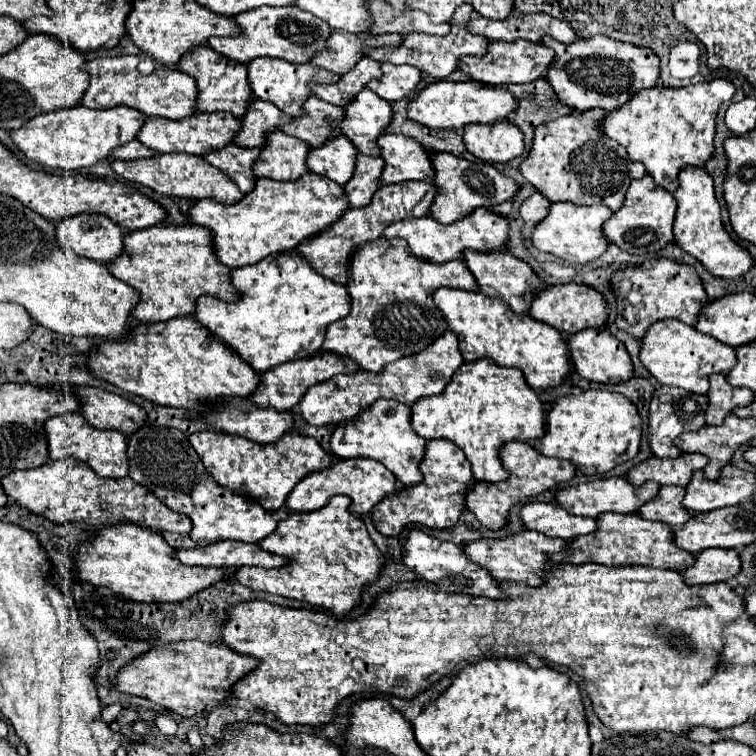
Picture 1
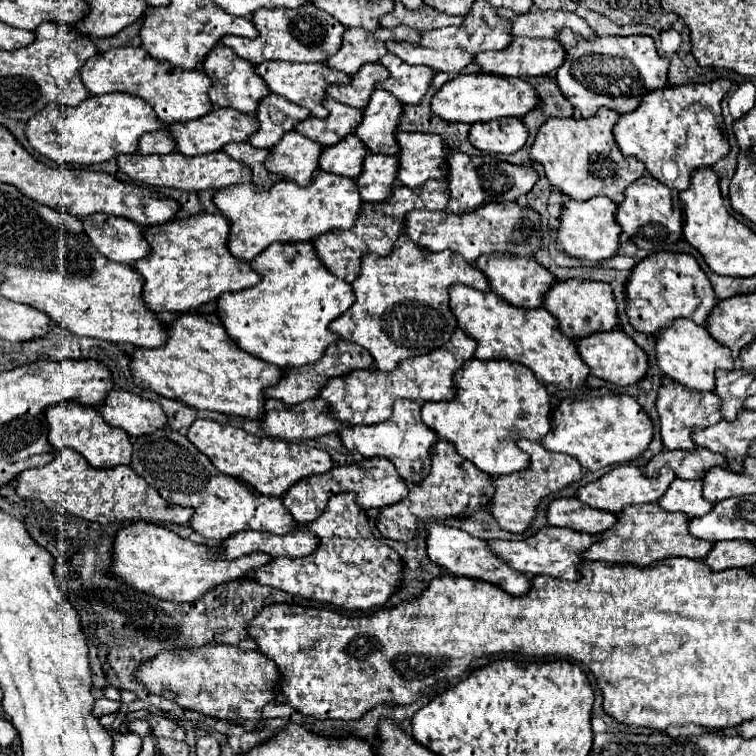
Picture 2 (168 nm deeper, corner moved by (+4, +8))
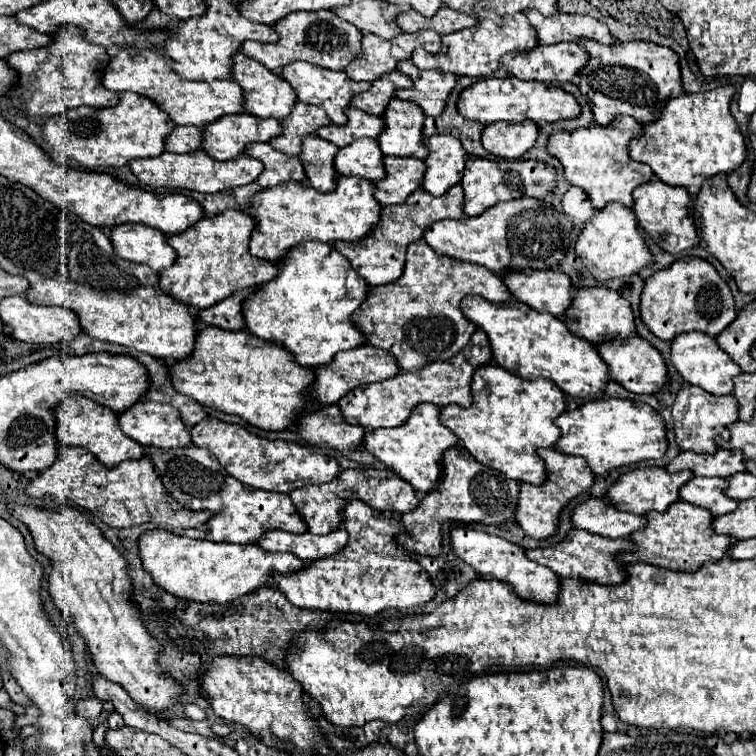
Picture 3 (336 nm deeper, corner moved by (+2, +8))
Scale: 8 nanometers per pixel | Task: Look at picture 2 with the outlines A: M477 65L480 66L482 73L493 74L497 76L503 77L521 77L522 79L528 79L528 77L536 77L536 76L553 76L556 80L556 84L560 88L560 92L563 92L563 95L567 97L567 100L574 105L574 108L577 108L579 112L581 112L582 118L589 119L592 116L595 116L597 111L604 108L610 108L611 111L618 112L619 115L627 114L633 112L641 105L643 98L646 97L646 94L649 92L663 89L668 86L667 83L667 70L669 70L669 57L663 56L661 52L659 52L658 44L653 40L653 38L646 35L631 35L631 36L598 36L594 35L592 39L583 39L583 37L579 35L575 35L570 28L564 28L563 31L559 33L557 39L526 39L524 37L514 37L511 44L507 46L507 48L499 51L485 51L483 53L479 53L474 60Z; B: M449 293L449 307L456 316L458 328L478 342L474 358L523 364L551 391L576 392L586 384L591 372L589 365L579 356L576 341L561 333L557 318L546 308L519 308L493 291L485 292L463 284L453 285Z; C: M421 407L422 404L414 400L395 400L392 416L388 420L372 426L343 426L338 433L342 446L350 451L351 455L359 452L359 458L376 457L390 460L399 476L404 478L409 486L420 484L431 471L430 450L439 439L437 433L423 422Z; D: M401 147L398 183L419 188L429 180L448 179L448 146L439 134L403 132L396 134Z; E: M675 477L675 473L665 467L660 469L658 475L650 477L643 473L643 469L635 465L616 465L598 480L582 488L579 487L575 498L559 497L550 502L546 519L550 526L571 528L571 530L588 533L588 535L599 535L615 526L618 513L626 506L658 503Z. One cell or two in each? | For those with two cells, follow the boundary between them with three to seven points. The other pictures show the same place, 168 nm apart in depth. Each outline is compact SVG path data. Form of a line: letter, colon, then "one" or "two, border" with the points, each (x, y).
A: two, border (556, 40), (561, 44), (565, 56), (554, 75)
B: one
C: one
D: one
E: two, border (576, 497), (593, 507), (613, 511), (617, 514)

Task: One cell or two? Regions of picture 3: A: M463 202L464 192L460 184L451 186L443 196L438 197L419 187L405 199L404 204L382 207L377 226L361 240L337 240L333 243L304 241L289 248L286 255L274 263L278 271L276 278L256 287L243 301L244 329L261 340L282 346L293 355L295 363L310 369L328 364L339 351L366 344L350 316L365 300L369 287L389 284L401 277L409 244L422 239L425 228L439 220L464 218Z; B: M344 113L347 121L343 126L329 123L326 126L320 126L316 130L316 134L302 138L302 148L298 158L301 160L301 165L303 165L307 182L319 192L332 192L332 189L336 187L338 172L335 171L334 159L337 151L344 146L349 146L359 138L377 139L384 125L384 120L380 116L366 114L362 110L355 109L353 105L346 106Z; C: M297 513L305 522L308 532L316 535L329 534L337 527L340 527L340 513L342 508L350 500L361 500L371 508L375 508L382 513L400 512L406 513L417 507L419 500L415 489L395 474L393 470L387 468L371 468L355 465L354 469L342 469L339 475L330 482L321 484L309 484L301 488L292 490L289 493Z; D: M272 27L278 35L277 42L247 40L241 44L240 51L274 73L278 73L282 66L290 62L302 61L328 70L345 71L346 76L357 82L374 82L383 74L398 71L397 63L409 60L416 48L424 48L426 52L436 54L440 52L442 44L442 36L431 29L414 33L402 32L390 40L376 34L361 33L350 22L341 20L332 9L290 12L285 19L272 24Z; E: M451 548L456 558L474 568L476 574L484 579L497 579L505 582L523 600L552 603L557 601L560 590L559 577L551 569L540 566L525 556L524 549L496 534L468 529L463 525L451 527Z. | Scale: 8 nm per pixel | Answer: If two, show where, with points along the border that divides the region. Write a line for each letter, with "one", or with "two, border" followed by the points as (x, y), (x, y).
A: two, border (332, 243), (348, 261), (352, 269), (369, 286)
B: two, border (315, 134), (331, 141), (339, 148)
C: one
D: two, border (363, 33), (360, 40), (360, 51), (345, 66), (344, 70)
E: one

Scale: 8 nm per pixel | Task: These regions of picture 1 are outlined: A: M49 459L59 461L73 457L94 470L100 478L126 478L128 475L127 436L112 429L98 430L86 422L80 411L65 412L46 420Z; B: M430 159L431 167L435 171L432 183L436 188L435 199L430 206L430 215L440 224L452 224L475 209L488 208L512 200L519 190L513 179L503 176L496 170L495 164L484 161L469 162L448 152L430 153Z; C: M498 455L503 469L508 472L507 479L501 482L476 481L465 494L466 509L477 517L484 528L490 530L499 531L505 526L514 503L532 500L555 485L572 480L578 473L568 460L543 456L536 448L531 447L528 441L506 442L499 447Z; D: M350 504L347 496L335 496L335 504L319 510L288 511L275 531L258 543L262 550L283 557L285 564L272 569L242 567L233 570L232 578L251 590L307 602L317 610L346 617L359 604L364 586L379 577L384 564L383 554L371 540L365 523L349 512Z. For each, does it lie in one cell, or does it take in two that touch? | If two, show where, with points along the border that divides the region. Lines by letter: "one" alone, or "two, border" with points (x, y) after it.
A: one
B: one
C: one
D: one

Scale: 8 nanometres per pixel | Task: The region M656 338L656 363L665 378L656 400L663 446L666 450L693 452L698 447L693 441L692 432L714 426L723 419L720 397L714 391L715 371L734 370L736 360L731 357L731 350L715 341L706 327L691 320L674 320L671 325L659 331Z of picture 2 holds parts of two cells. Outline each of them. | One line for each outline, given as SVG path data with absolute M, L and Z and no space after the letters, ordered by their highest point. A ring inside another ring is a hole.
M674 320L671 325L659 331L656 338L656 363L663 372L663 378L692 390L714 391L715 371L731 371L736 368L736 360L731 357L731 350L715 341L706 327L691 320Z
M663 380L658 390L656 408L660 418L660 433L663 446L666 450L684 450L684 452L693 452L698 447L693 441L692 432L695 429L708 428L714 426L723 419L720 403L720 397L715 391L692 390L682 386L680 383Z

